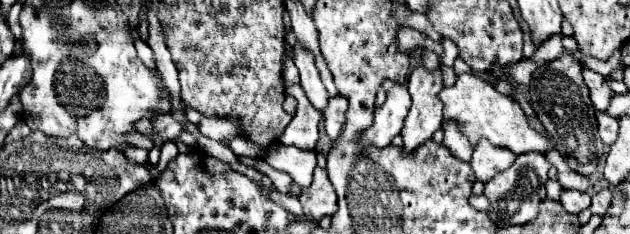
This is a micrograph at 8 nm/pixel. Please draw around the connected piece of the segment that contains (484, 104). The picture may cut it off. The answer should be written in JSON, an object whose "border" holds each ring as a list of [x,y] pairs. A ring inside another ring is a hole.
{"border":[[[476,73],[458,75],[458,81],[452,87],[444,87],[438,97],[444,103],[444,117],[456,119],[462,125],[462,131],[472,141],[472,145],[476,145],[480,137],[486,137],[496,147],[510,149],[514,155],[528,151],[546,153],[552,147],[548,133],[536,131],[530,125],[528,115],[522,111],[522,107],[516,101],[512,101],[512,97],[498,93],[490,83],[480,79]]]}

